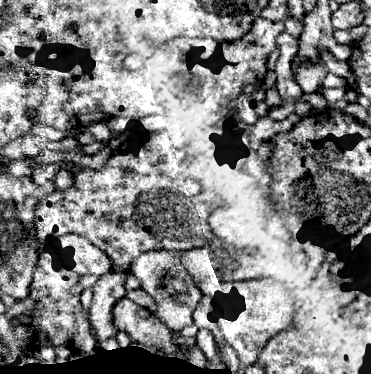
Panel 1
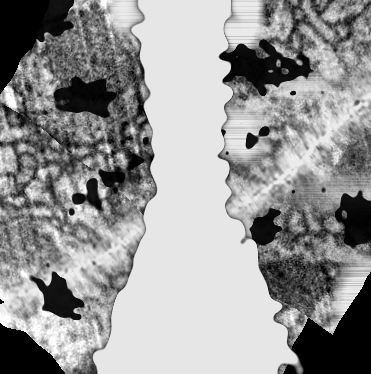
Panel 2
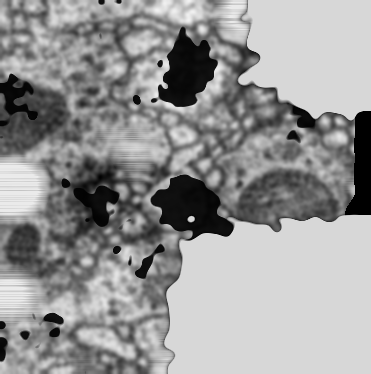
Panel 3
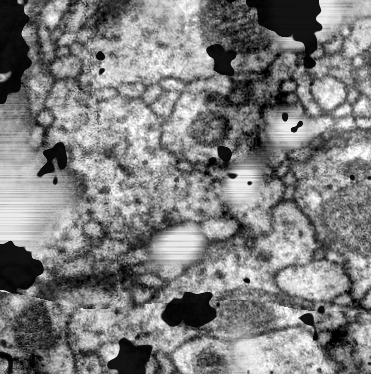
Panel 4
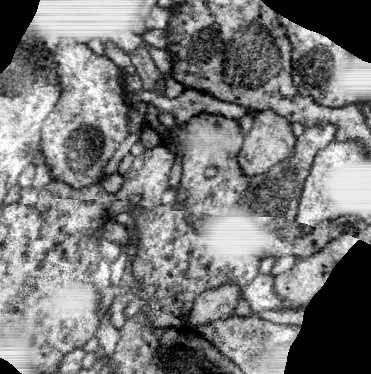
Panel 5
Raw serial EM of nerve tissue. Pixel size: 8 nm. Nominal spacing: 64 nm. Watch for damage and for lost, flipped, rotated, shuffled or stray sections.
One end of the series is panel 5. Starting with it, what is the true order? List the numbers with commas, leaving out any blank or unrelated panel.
5, 1, 4, 2, 3

